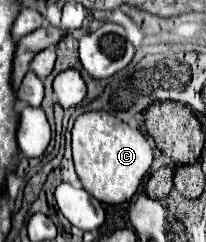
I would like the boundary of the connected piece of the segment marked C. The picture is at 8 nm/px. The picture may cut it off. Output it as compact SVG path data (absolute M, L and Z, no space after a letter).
M83 112L71 130L73 164L83 188L105 204L127 202L151 168L153 150L145 136L107 112Z

